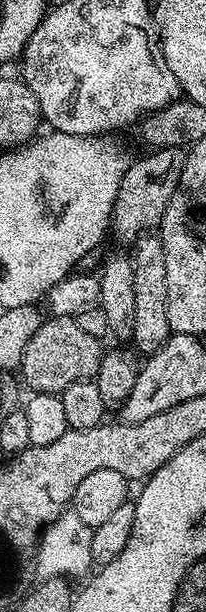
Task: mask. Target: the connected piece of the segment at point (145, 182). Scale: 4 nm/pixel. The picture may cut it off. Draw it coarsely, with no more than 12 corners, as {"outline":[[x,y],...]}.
{"outline":[[186,152],[134,158],[117,190],[111,231],[126,245],[160,228]]}

